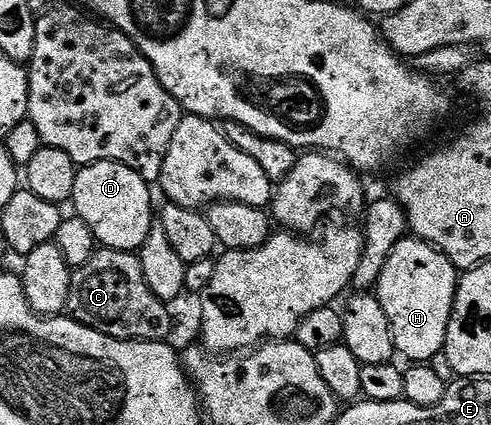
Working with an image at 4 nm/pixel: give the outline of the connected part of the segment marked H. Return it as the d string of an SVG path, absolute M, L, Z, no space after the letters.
M404 237L389 253L389 261L381 269L377 298L381 309L385 309L385 317L389 317L395 350L408 359L408 364L430 364L430 359L446 348L460 278L451 258L423 239Z

